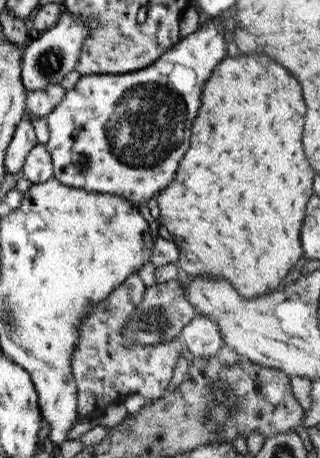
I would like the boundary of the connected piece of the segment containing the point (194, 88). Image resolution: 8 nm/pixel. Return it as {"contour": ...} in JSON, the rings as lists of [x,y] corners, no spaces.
{"contour":[[[220,16],[215,18],[208,18],[207,21],[198,26],[195,32],[185,35],[180,41],[171,47],[170,50],[165,51],[159,58],[151,63],[151,65],[143,67],[141,70],[135,70],[131,73],[124,74],[91,74],[81,76],[75,87],[72,90],[64,92],[64,99],[62,99],[51,113],[45,117],[46,125],[49,129],[49,140],[44,144],[47,152],[50,153],[52,164],[53,178],[57,179],[65,186],[70,186],[72,189],[83,189],[101,194],[113,194],[121,198],[125,198],[133,207],[139,204],[149,202],[149,198],[158,196],[159,192],[163,190],[173,178],[175,178],[175,170],[177,164],[181,160],[181,156],[185,154],[190,144],[190,129],[191,122],[197,117],[199,106],[201,106],[201,96],[204,83],[210,78],[214,66],[219,64],[219,60],[225,57],[224,38]]]}

